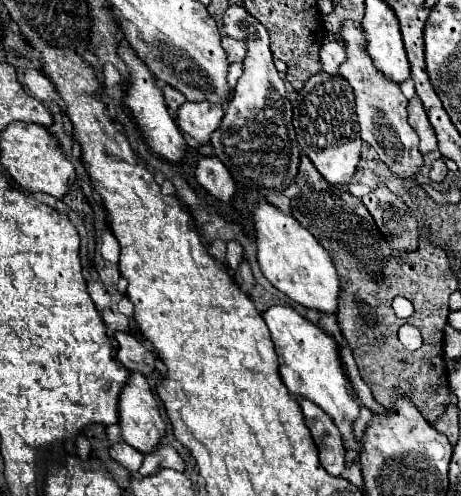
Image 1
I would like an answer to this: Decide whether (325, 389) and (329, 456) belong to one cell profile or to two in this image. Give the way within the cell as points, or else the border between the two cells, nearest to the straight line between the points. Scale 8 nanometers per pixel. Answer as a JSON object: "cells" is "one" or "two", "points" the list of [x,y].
{"cells":"two","points":[[297,397],[314,402],[315,405],[318,405],[328,414],[335,427],[338,427],[347,456]]}

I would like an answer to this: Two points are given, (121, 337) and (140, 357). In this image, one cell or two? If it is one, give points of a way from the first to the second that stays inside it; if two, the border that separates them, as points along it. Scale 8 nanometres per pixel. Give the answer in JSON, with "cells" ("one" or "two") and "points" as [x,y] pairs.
{"cells":"one","points":[[133,344]]}

